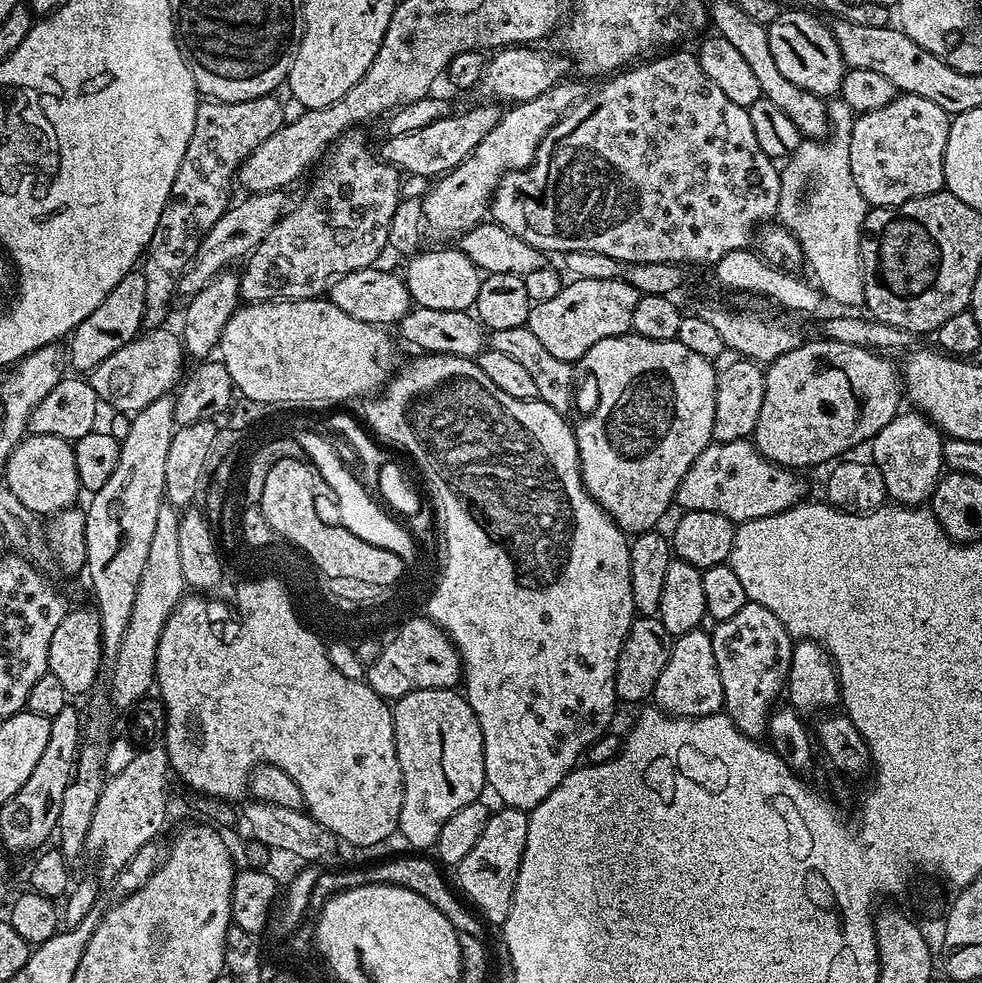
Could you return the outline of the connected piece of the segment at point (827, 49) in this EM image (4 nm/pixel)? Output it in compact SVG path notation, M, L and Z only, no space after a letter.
M784 10L778 18L774 18L772 24L767 25L767 29L770 54L774 54L774 63L782 78L787 78L789 82L794 82L794 86L802 86L802 90L821 98L832 98L839 93L846 65L827 23L823 24L818 17L808 12Z

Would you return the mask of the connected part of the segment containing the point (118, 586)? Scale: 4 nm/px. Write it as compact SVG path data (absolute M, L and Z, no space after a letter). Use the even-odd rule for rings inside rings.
M166 395L150 402L150 406L131 417L129 433L120 441L118 466L114 466L114 474L110 474L106 486L91 493L89 500L92 501L84 512L88 555L86 573L88 572L88 580L92 583L92 596L96 599L94 608L100 618L100 641L104 643L104 654L108 658L114 658L118 654L118 646L122 646L122 634L126 634L126 622L130 622L130 610L134 610L134 594L138 594L142 566L146 566L146 554L150 554L150 542L154 539L158 510L166 503L166 453L170 450L172 435L178 427L174 418L175 406L175 399Z

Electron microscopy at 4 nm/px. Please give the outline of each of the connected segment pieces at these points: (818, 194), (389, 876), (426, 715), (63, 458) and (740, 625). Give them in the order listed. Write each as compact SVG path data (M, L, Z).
M839 98L828 104L828 119L830 135L823 142L807 138L801 139L800 145L792 156L787 157L786 163L780 168L780 211L778 220L783 227L795 236L800 244L803 259L808 260L812 267L811 279L820 291L823 299L841 304L841 309L856 310L864 303L864 273L866 271L860 257L860 238L864 231L864 219L870 211L866 198L862 198L862 190L854 182L854 174L850 174L850 134L854 114L850 106Z
M424 854L408 855L412 856L396 856L393 860L380 860L377 864L364 864L361 868L344 868L341 872L321 871L320 877L314 883L313 893L310 894L309 909L319 910L323 908L324 903L327 902L331 896L337 896L338 893L344 892L347 888L357 888L363 884L402 886L406 890L414 890L414 894L422 894L422 898L426 898L426 902L430 902L430 906L434 906L434 910L442 910L442 914L446 914L446 918L450 918L450 922L455 926L457 932L465 932L466 934L483 937L485 935L485 925L477 919L473 909L457 895L453 885L451 883L448 885L447 882L439 876L439 872L442 871L441 865L437 863L435 859L429 858L429 860L427 860L427 858L424 857L427 855Z
M419 688L401 696L391 705L391 709L398 766L402 770L404 783L398 832L399 835L404 835L405 842L412 847L409 849L428 850L435 845L446 818L450 818L450 814L456 813L457 810L462 810L462 806L470 806L470 802L481 799L480 791L485 791L486 766L482 730L467 699L451 688Z
M50 434L25 435L10 454L2 470L2 480L10 490L14 490L14 495L23 502L26 510L35 512L41 518L51 517L64 508L73 507L77 503L76 495L82 492L72 444Z
M751 602L744 604L734 618L721 620L715 627L711 629L712 645L718 678L722 678L723 711L742 734L763 737L768 730L768 717L777 707L776 699L781 699L788 683L794 638L766 606Z

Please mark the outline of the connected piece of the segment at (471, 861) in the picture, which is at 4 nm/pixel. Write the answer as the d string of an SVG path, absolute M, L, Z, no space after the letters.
M501 807L499 811L493 811L489 815L486 830L482 830L482 838L478 838L474 850L470 850L470 854L466 854L466 858L462 858L462 862L455 865L454 868L457 880L455 883L458 888L458 883L460 883L459 891L467 897L471 907L489 925L492 923L496 926L504 925L510 914L514 886L518 878L522 854L526 850L526 830L529 817L529 813L523 808Z

